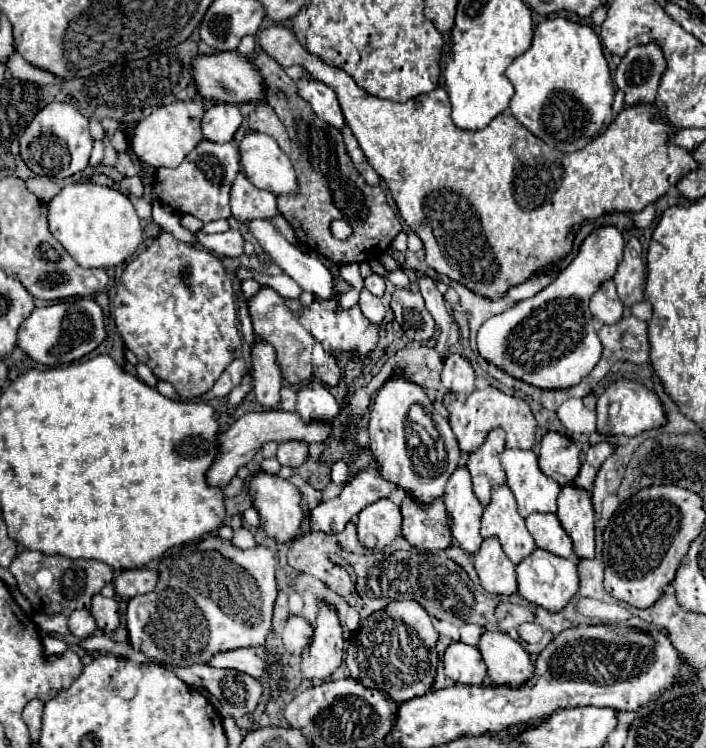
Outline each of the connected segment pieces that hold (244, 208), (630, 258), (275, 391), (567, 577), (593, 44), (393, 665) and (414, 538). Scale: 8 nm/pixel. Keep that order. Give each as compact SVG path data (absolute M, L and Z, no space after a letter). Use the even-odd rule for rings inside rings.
M239 173L231 189L231 217L239 223L249 223L255 219L265 219L267 215L279 215L275 195L249 185L249 179Z
M631 239L625 245L623 259L613 275L617 293L625 307L633 307L635 303L643 301L643 277L645 277L645 265L641 261L641 245L637 239Z
M255 343L251 351L251 367L255 379L255 397L263 411L281 409L281 387L283 377L275 363L275 351L267 343Z
M535 549L529 557L525 557L517 565L517 583L519 583L519 595L525 597L529 603L543 607L549 613L559 613L579 591L577 565L571 559L557 557L543 549Z
M565 17L543 19L535 29L529 51L509 65L507 77L515 87L509 105L513 117L561 153L583 149L603 135L613 121L611 103L615 89L599 37L589 25L579 25Z
M393 601L385 609L375 611L371 617L361 621L359 629L351 635L349 645L347 645L347 669L353 679L357 679L361 685L369 689L377 689L389 695L391 701L403 703L413 697L421 697L431 691L435 683L435 671L439 665L437 659L437 639L439 633L435 631L431 623L431 615L417 603L417 601Z
M405 497L401 503L403 513L403 537L419 551L441 551L451 545L451 529L443 501L433 505L417 505L413 497Z

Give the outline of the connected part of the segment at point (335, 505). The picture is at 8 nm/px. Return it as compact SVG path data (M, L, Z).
M371 465L363 471L359 471L359 477L353 477L351 483L347 487L343 487L343 493L337 497L337 499L331 499L331 501L325 501L325 503L319 503L315 509L311 509L311 513L303 519L301 523L301 529L299 529L299 535L297 537L303 537L311 531L323 531L323 533L339 533L345 529L345 525L349 521L353 521L361 509L365 509L369 503L381 499L381 497L387 497L393 489L397 489L395 485L389 485L389 481L385 481L379 473L377 473L377 465Z

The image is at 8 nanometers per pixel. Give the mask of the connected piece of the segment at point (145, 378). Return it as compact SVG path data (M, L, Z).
M139 363L137 365L137 377L143 381L143 383L147 383L149 387L157 387L157 377L151 373L151 369L147 367L147 365L143 365L143 363Z

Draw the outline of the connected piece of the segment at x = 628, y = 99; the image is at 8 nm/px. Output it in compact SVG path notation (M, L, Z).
M657 45L633 47L615 71L615 85L625 93L625 107L653 103L665 57Z

